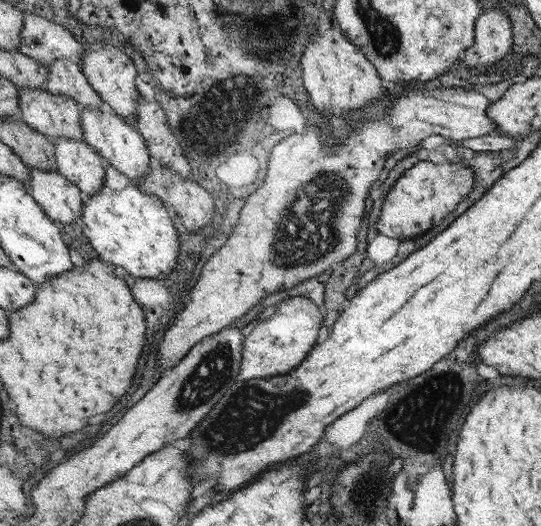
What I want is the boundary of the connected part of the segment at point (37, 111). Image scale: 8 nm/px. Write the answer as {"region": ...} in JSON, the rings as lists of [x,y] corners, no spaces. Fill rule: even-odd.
{"region":[[[18,89],[18,105],[22,123],[46,135],[52,143],[58,137],[82,141],[80,107],[72,99],[54,97],[38,89]]]}

